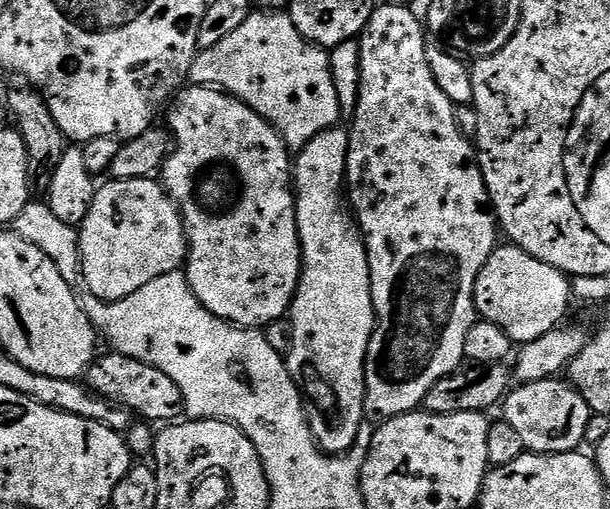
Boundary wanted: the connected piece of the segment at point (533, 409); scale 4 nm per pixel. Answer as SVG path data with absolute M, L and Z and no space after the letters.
M560 379L517 384L502 402L503 420L518 431L525 450L538 453L574 453L584 445L586 423L594 416L592 409L571 385Z

